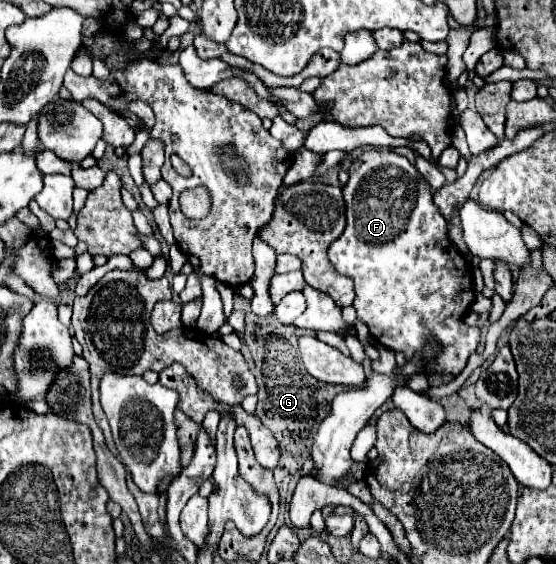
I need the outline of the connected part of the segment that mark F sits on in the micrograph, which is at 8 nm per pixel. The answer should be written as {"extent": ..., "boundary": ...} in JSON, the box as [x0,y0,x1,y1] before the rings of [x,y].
{"extent":[327,149,481,377],"boundary":[[[369,149],[351,163],[349,181],[343,187],[343,199],[347,207],[347,225],[341,237],[329,245],[327,257],[335,271],[347,275],[355,285],[353,307],[357,309],[357,319],[369,327],[369,335],[375,337],[377,343],[403,353],[407,363],[413,361],[413,357],[421,357],[425,345],[429,347],[431,343],[433,347],[435,341],[435,357],[429,359],[425,367],[433,375],[457,377],[481,341],[479,327],[469,327],[463,321],[471,311],[475,285],[467,257],[461,255],[447,237],[447,221],[433,203],[429,183],[417,173],[415,165],[411,165],[407,157],[391,151]]]}

